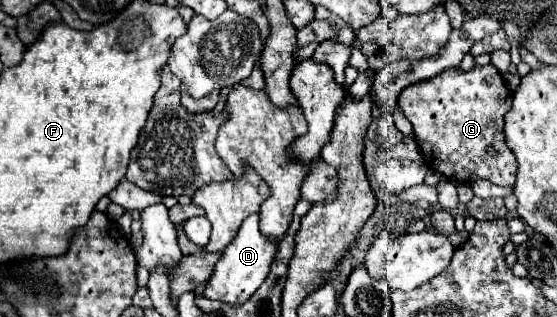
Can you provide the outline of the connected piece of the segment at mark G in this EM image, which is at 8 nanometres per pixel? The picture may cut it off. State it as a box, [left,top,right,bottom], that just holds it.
[398,65,516,187]

